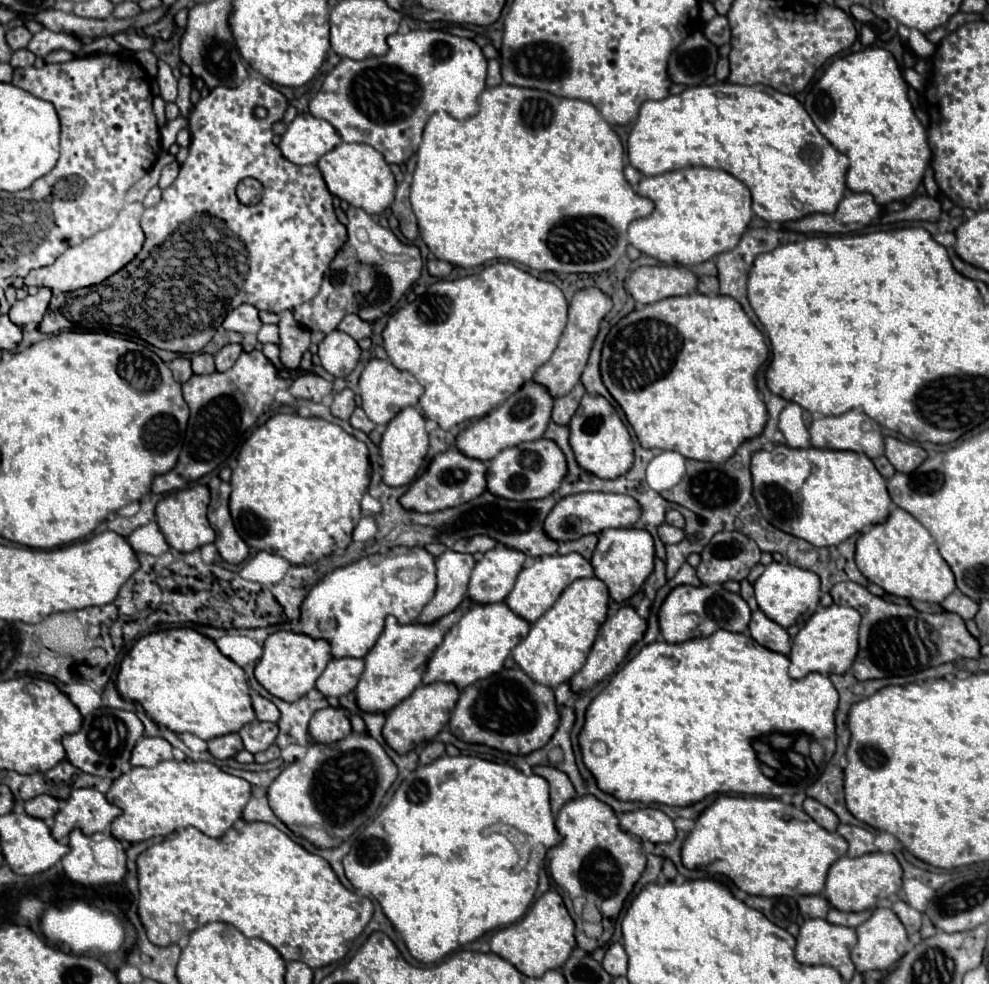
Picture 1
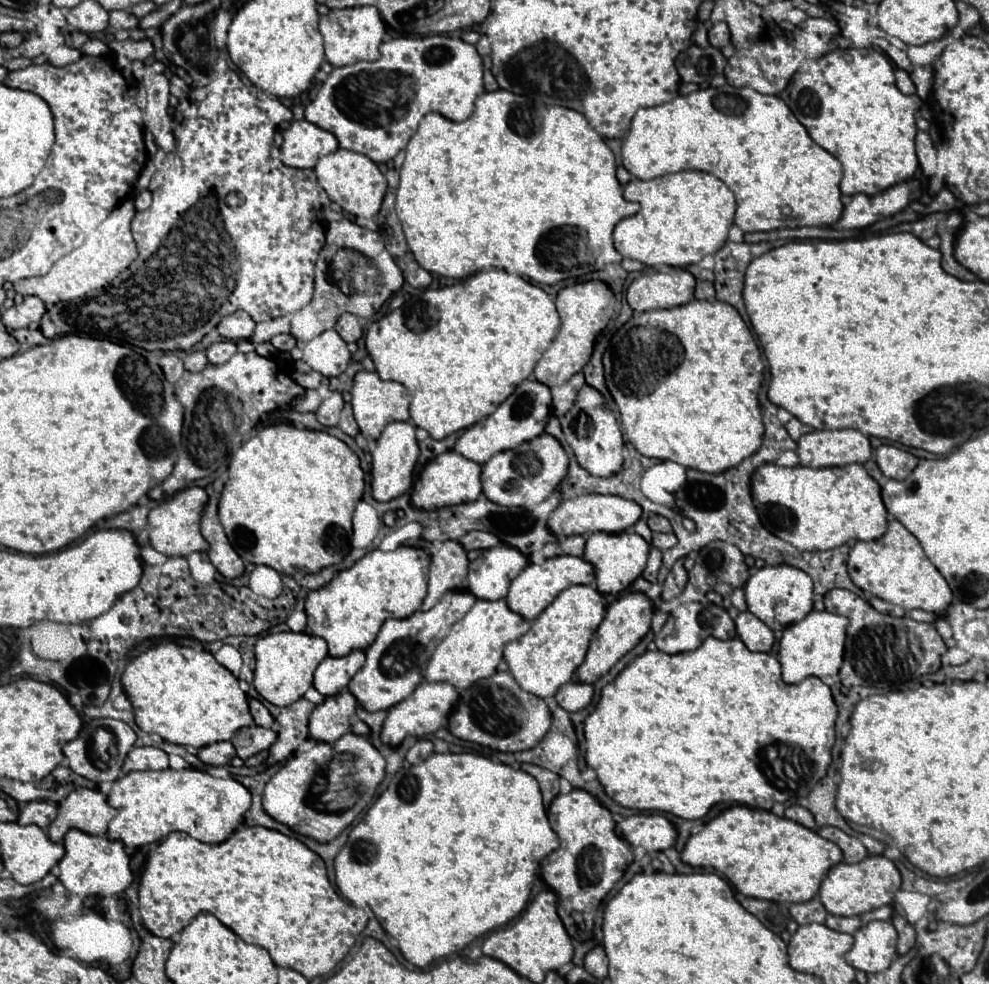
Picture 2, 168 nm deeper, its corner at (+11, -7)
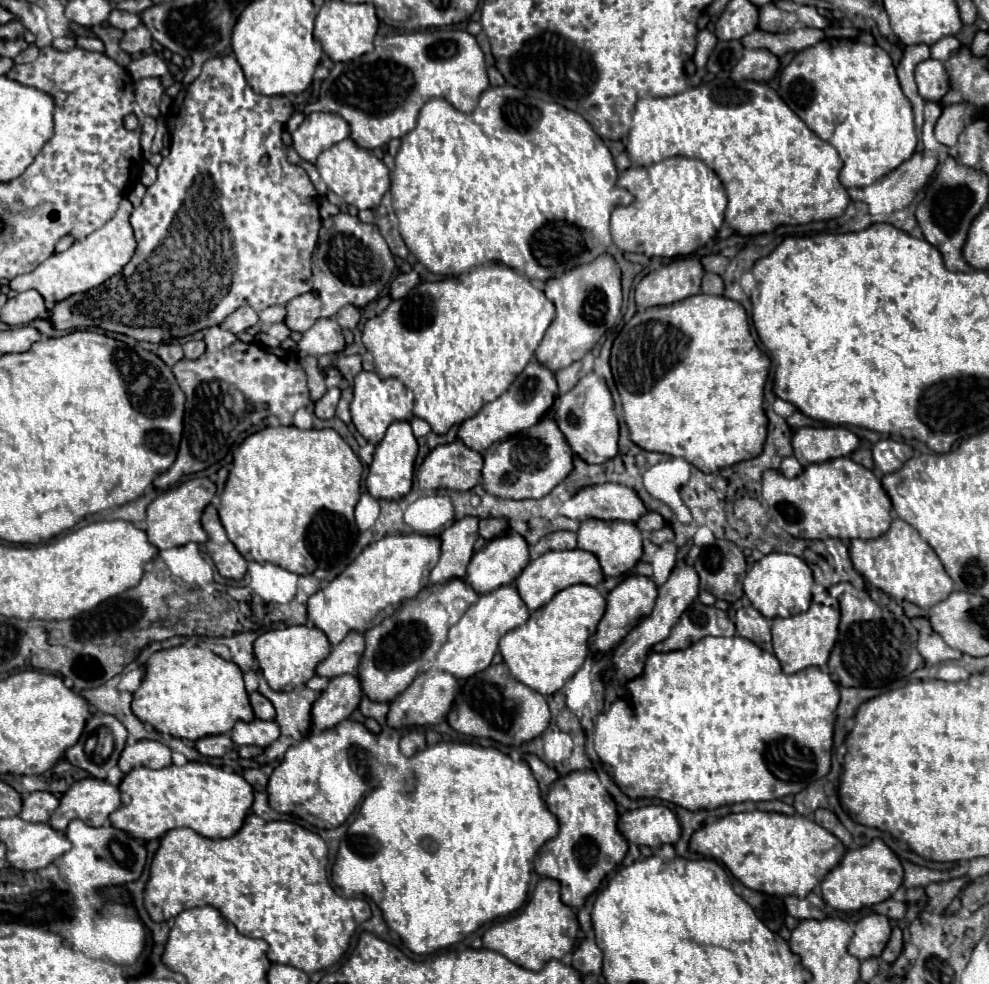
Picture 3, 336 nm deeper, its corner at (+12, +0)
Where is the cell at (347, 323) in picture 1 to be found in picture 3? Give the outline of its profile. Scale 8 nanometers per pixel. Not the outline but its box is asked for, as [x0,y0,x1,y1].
[336,304,360,330]

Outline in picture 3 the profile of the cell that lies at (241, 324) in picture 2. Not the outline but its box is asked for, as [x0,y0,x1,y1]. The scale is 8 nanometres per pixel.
[222,306,258,334]

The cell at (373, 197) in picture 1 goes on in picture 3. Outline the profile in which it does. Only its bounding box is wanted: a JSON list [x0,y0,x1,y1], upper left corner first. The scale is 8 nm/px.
[316,138,390,210]

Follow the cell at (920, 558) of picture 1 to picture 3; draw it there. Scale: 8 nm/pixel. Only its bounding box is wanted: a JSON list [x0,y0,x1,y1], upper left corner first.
[850,518,952,610]

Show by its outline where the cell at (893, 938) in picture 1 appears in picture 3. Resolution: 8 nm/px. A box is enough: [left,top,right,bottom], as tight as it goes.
[848,914,890,960]

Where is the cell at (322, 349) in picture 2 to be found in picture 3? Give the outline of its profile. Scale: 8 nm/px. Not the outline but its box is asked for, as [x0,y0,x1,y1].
[298,318,346,356]

